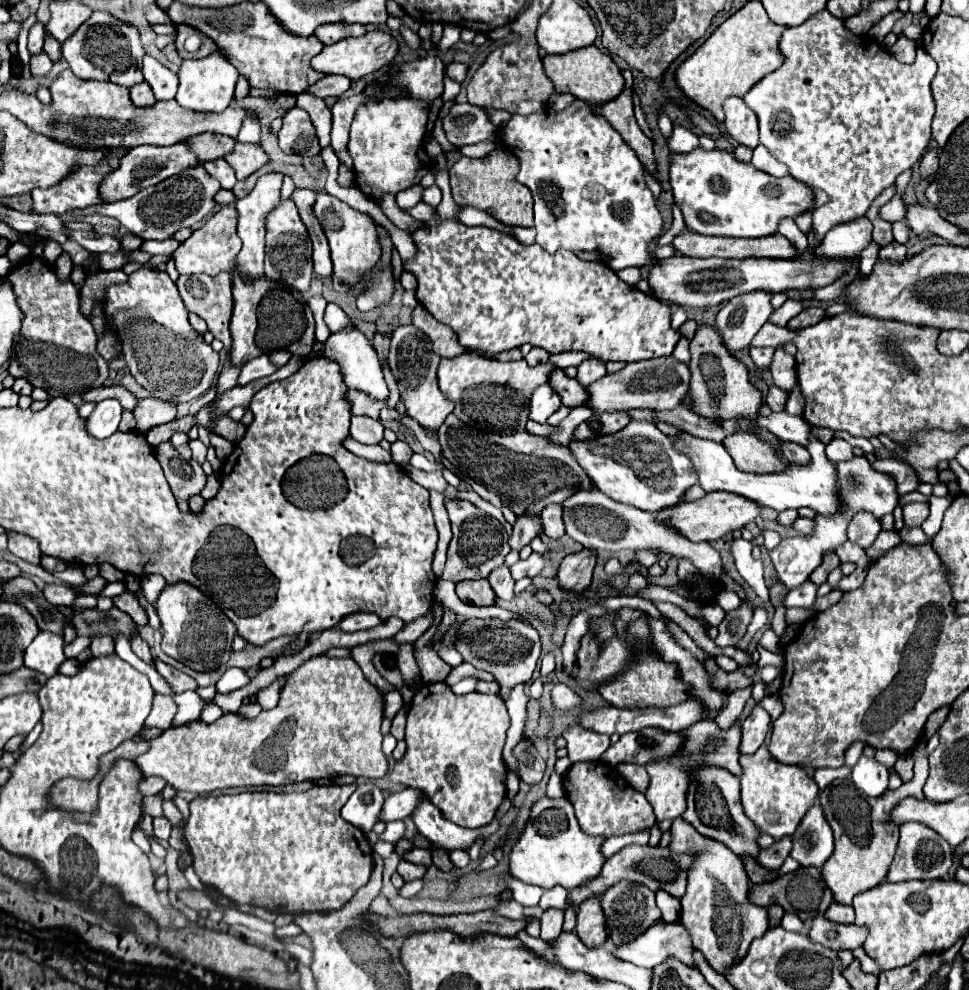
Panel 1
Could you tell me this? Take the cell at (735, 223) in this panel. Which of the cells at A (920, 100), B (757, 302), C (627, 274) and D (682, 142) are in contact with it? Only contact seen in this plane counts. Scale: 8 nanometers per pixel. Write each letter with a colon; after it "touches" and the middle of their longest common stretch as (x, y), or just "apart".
A: touches (799, 180)
B: apart
C: apart
D: touches (687, 153)

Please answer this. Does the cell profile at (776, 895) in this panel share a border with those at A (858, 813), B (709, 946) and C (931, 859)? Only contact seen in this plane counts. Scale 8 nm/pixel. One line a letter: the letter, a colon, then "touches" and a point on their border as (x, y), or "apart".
A: touches (825, 884)
B: touches (751, 902)
C: apart

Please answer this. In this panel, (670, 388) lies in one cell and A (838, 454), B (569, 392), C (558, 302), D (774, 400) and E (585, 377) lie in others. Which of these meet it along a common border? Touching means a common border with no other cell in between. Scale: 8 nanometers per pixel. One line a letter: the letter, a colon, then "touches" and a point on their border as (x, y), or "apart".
A: apart
B: touches (588, 395)
C: touches (649, 359)
D: apart
E: touches (596, 379)

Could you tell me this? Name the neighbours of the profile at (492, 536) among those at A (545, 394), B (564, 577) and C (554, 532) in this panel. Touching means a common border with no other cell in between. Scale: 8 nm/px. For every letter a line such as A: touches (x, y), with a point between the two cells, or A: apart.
A: apart
B: apart
C: apart

